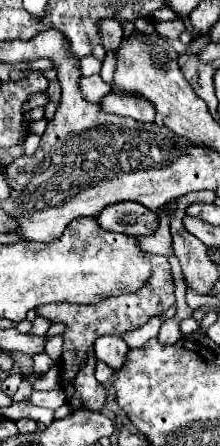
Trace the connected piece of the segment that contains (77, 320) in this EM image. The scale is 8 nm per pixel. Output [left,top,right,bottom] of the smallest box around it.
[36,256,176,412]

